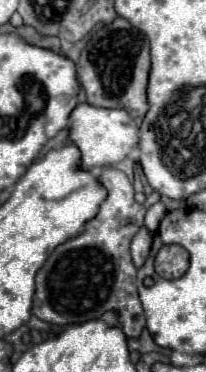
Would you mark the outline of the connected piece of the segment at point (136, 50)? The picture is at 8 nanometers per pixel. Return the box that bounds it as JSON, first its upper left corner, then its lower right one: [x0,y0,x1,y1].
[77,17,151,117]

